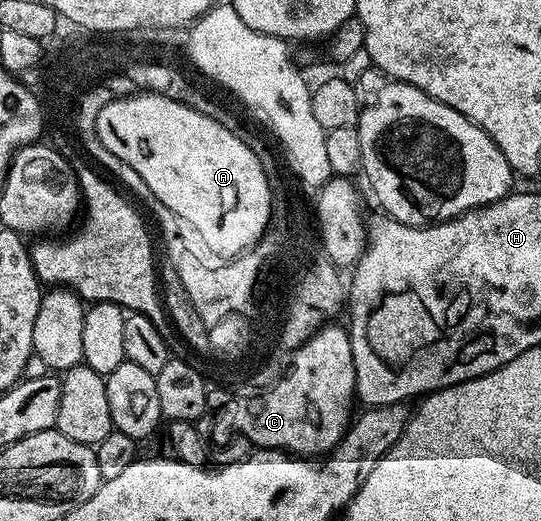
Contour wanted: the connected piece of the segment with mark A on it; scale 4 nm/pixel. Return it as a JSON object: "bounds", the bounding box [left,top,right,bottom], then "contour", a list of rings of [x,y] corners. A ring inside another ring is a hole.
{"bounds":[95,93,270,257],"contour":[[[153,93],[114,97],[101,109],[95,129],[105,148],[139,171],[140,177],[150,186],[151,193],[167,212],[175,211],[179,220],[196,227],[203,234],[209,252],[219,257],[238,256],[265,233],[270,213],[268,181],[265,180],[260,161],[244,145],[237,130],[226,128],[212,116],[180,100],[169,100]]]}

